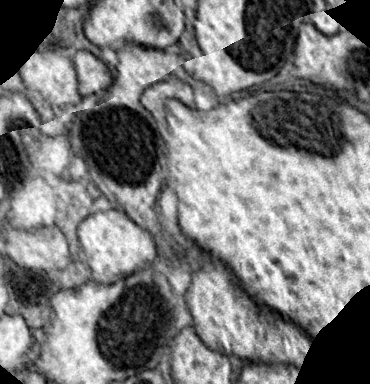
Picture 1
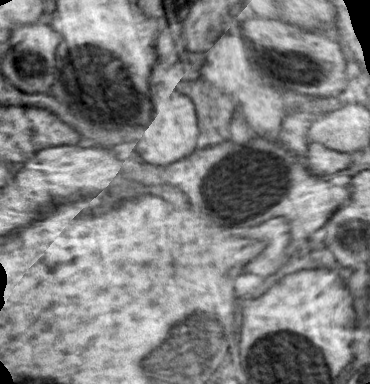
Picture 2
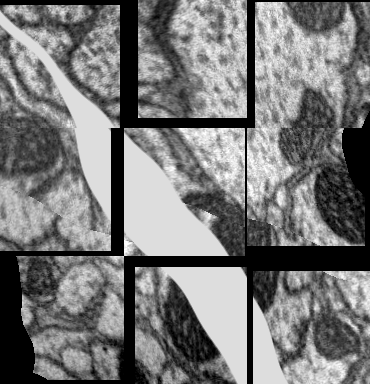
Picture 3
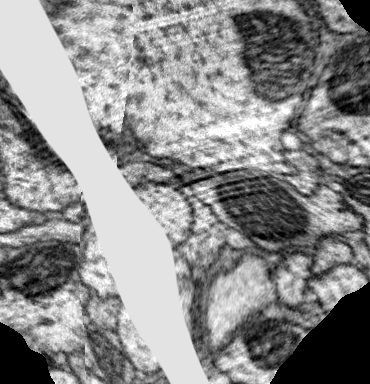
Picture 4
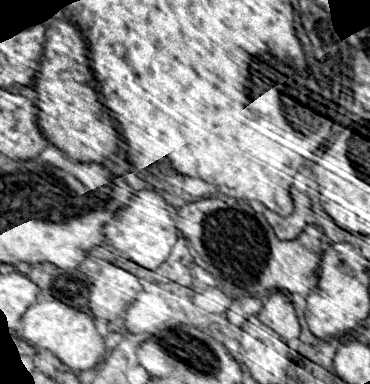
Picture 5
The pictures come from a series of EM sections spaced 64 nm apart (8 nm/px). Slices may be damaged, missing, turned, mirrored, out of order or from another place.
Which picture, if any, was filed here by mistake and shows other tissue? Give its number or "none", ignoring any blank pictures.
none

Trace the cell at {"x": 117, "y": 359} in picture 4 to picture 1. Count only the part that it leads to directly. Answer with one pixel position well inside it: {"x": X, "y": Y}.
{"x": 29, "y": 290}

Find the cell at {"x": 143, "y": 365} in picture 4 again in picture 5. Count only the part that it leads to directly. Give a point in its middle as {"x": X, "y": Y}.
{"x": 115, "y": 289}

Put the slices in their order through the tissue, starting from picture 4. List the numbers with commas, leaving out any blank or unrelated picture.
4, 3, 2, 1, 5

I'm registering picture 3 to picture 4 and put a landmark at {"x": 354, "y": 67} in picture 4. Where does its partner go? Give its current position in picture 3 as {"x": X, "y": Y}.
{"x": 334, "y": 187}

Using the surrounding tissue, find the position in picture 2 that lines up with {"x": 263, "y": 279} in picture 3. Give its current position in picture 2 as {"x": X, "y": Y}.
{"x": 264, "y": 195}

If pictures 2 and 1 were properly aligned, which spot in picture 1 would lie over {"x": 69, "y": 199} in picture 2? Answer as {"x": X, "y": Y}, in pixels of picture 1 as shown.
{"x": 249, "y": 304}

